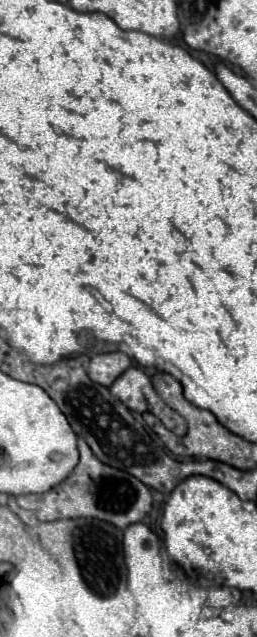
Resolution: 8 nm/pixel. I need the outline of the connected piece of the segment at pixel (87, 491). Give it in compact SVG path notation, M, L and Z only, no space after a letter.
M79 438L79 452L81 452L81 460L65 482L43 494L17 496L19 506L31 510L41 522L59 520L59 518L97 518L111 522L117 528L127 528L129 524L141 522L143 516L153 506L151 490L135 476L111 468L101 460L97 460L97 456L91 452L91 448L83 438Z

